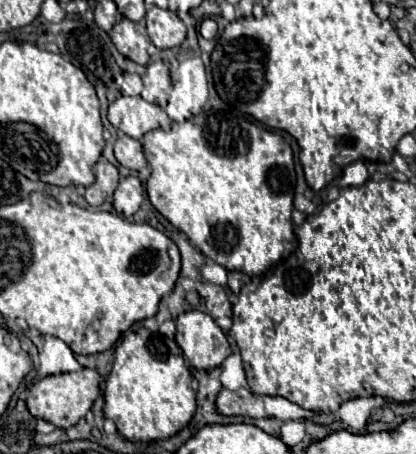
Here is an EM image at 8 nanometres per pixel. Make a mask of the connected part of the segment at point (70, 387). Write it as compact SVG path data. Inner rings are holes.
M82 368L80 372L70 372L70 374L46 376L28 390L26 406L32 416L42 418L56 428L70 428L70 426L76 426L92 410L94 400L100 394L98 382L100 382L98 372L90 368Z

